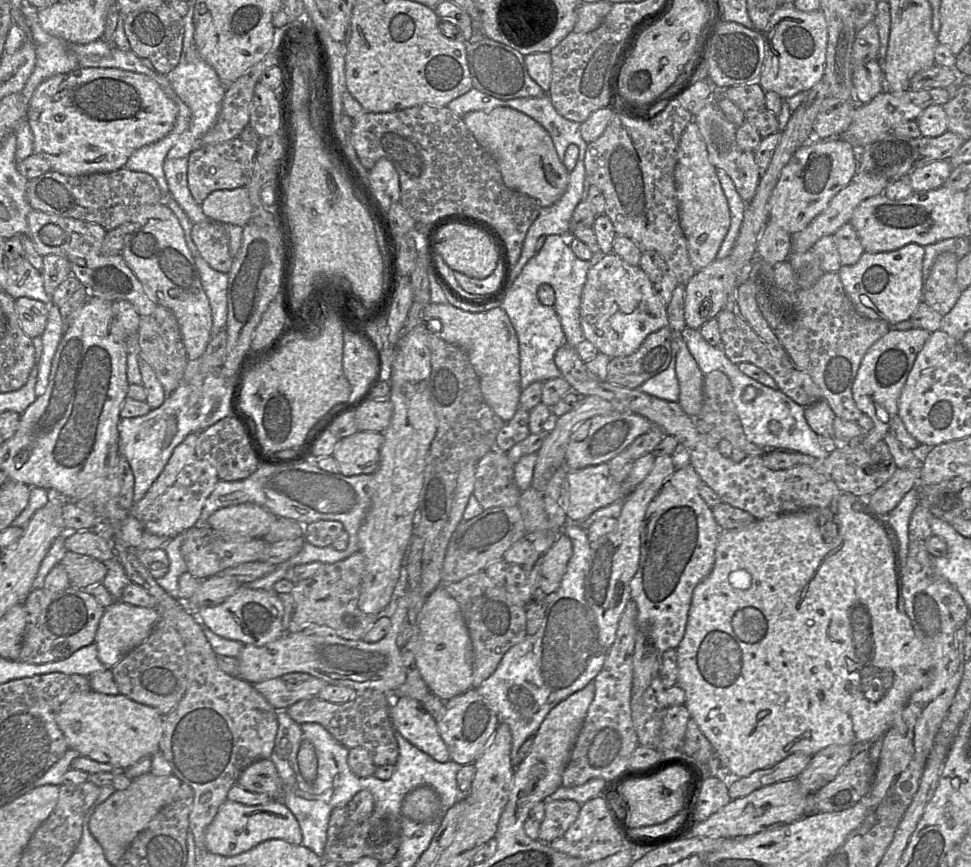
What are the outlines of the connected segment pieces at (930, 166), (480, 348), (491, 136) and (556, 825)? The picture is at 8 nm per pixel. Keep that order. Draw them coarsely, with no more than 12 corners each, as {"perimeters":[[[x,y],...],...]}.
{"perimeters":[[[949,160],[933,161],[906,178],[914,192],[943,186]],[[498,307],[423,311],[428,331],[467,353],[485,402],[519,408],[519,342]],[[509,107],[463,118],[504,184],[555,204],[569,171],[549,133]],[[574,800],[549,801],[538,840],[562,837],[577,819]]]}

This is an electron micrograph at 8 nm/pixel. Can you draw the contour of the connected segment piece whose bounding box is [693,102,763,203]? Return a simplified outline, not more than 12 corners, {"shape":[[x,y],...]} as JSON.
{"shape":[[716,102],[693,121],[709,161],[732,179],[744,202],[763,171],[736,142],[737,127]]}

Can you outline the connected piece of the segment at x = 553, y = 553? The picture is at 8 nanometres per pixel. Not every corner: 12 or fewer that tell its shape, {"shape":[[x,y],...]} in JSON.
{"shape":[[562,532],[542,562],[541,595],[558,589],[572,554]]}

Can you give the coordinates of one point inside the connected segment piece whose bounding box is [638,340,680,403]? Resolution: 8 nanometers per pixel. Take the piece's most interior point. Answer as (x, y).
(664, 385)

